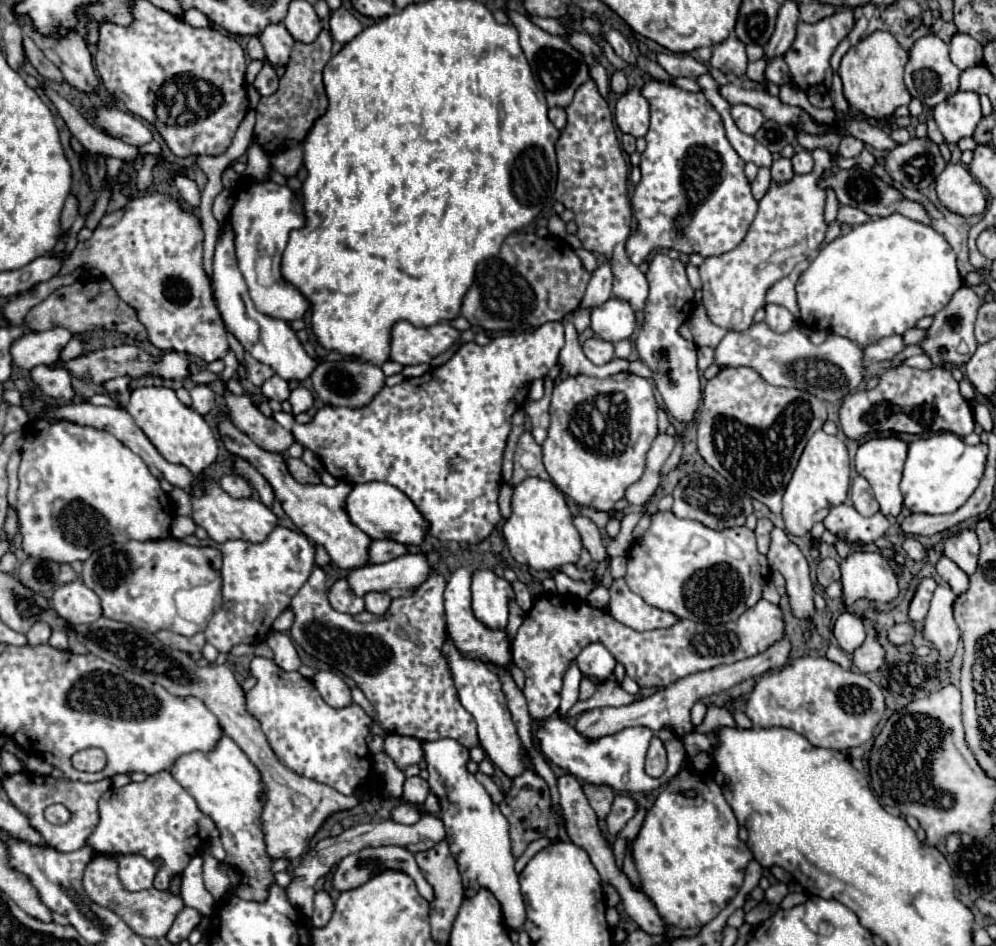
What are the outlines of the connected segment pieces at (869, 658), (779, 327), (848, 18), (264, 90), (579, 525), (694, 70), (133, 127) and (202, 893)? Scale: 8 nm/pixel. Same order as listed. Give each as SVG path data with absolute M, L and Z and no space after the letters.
M862 618L864 628L866 628L866 640L860 648L856 648L856 652L852 654L852 662L854 666L858 666L860 672L876 672L882 664L884 664L884 656L886 650L882 648L882 644L878 642L878 632L874 628L874 622L868 618Z
M766 304L764 310L766 310L764 322L766 322L774 332L788 332L788 330L792 330L792 328L798 324L798 320L792 316L792 312L786 310L784 306Z
M850 10L844 12L836 12L816 24L806 24L806 22L798 22L798 34L796 40L792 44L792 50L788 50L784 54L784 60L790 68L792 74L792 82L804 90L806 94L824 94L830 92L832 86L832 70L830 70L830 56L836 50L836 46L850 34L854 26L854 18Z
M264 64L264 68L258 72L254 80L254 88L258 90L260 96L270 96L274 90L278 90L278 76L270 64Z
M574 516L574 526L576 526L576 530L580 532L582 544L584 544L584 548L590 552L592 560L602 562L602 560L606 558L606 548L604 548L604 544L602 544L598 526L596 526L590 518L586 518L586 516Z
M656 52L656 60L658 64L674 76L688 76L688 78L696 78L698 74L708 72L706 66L702 62L696 62L690 54L664 54L664 52Z
M118 108L96 110L96 122L106 134L120 138L132 146L144 146L152 140L152 132L142 124L142 120Z
M196 854L188 868L182 872L182 900L186 906L198 910L200 914L214 916L218 911L218 903L205 888L202 867L203 858Z

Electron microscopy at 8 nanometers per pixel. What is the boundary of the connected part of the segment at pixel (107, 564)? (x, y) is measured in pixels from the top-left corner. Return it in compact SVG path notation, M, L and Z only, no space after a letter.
M176 538L162 540L128 540L120 544L108 544L90 554L84 562L82 582L94 590L102 600L106 618L130 624L146 632L172 630L182 636L192 636L202 630L200 624L188 622L176 614L174 592L180 588L192 588L212 582L220 576L222 554L216 548L188 546Z

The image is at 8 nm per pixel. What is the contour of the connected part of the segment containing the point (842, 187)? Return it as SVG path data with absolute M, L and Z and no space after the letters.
M836 170L834 176L820 178L818 184L822 188L834 188L840 204L856 206L856 208L864 210L870 216L890 216L890 214L896 214L898 212L898 214L902 214L906 218L912 218L916 222L922 222L922 224L932 226L932 218L930 218L930 214L926 212L926 208L920 202L908 200L900 190L896 190L894 186L888 186L882 178L878 178L878 176L870 174L870 172L860 172L860 174L854 176L854 172L850 172L850 170Z

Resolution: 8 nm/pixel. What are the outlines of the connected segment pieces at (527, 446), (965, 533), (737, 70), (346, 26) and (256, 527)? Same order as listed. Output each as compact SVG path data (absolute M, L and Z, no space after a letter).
M524 432L520 436L520 440L518 440L518 446L516 446L514 476L508 482L508 486L514 488L514 486L518 486L522 480L526 480L530 476L536 476L536 478L552 482L550 474L546 472L546 468L542 464L542 450L540 450L540 446L534 442L530 432Z
M962 530L944 542L944 556L956 562L968 576L972 576L976 570L978 554L980 554L980 544L974 530Z
M730 36L728 40L724 40L722 44L718 44L712 52L712 60L710 64L722 72L732 72L736 76L744 76L746 74L746 46L742 42L738 42L738 38Z
M338 8L330 16L330 32L332 32L334 40L346 44L346 42L354 40L362 32L362 24L346 8Z
M202 476L202 480L206 480L206 488L204 488L204 496L200 498L192 498L192 520L202 526L208 536L216 542L226 542L226 540L246 540L246 542L264 542L268 538L268 534L278 526L278 518L276 514L264 506L260 500L254 498L246 498L246 500L234 500L232 496L228 496L220 484L216 480L210 480L206 476Z

